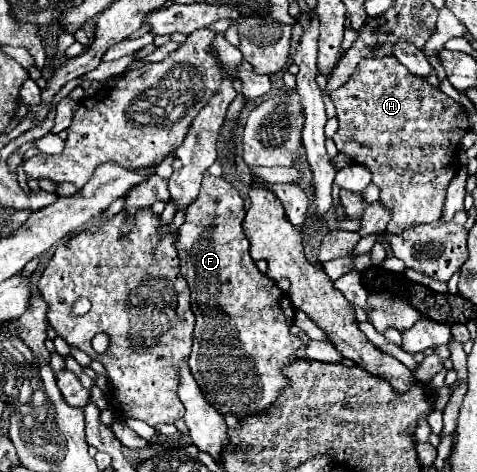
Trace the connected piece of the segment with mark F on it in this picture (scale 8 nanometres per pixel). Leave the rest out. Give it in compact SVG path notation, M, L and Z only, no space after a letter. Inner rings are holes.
M205 172L199 200L185 210L185 222L179 226L175 240L175 248L181 260L181 276L189 284L191 304L197 316L189 368L207 402L215 406L217 412L229 412L239 420L243 416L251 416L251 412L261 412L261 408L269 408L275 402L279 388L287 384L287 378L281 374L281 370L283 366L291 364L291 360L295 360L295 352L301 346L301 340L289 334L295 310L291 308L285 292L279 290L273 280L261 274L251 260L249 240L243 236L243 220L245 208L239 192L223 178L215 178Z

